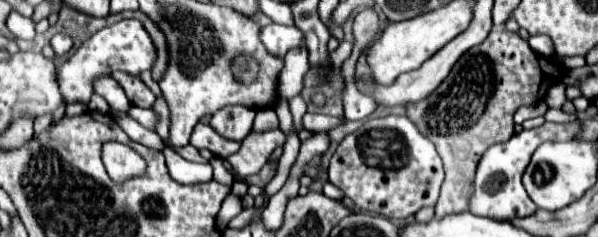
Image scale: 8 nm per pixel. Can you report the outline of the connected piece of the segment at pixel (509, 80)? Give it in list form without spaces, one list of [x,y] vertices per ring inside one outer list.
[[[494,28],[482,44],[462,54],[430,96],[406,106],[406,116],[436,146],[444,160],[446,178],[436,202],[436,218],[468,210],[480,156],[492,144],[506,142],[512,136],[514,112],[522,104],[542,100],[548,88],[558,82],[558,76],[560,66],[536,54],[516,32]]]

